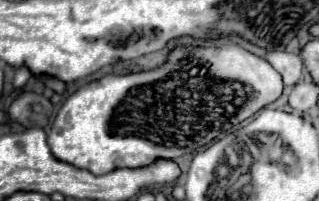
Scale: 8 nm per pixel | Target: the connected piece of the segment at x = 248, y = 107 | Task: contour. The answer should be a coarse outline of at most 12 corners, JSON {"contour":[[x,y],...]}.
{"contour":[[238,44],[70,94],[48,146],[96,174],[176,160],[274,102]]}

